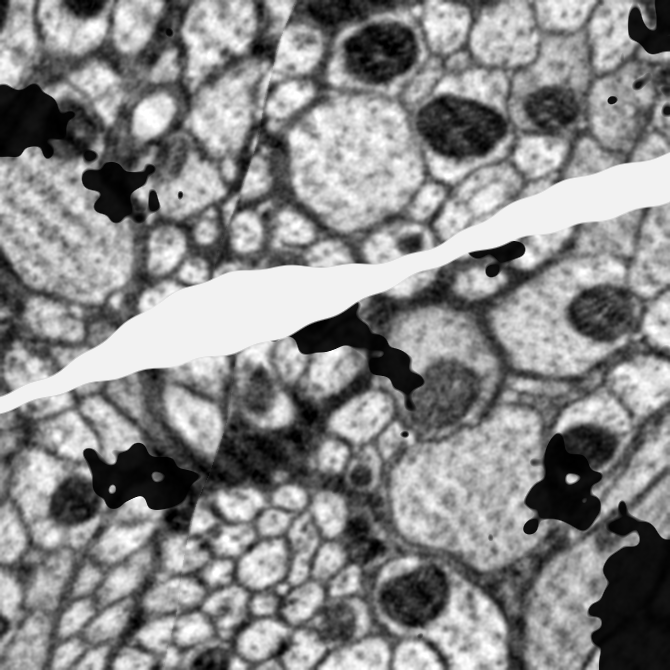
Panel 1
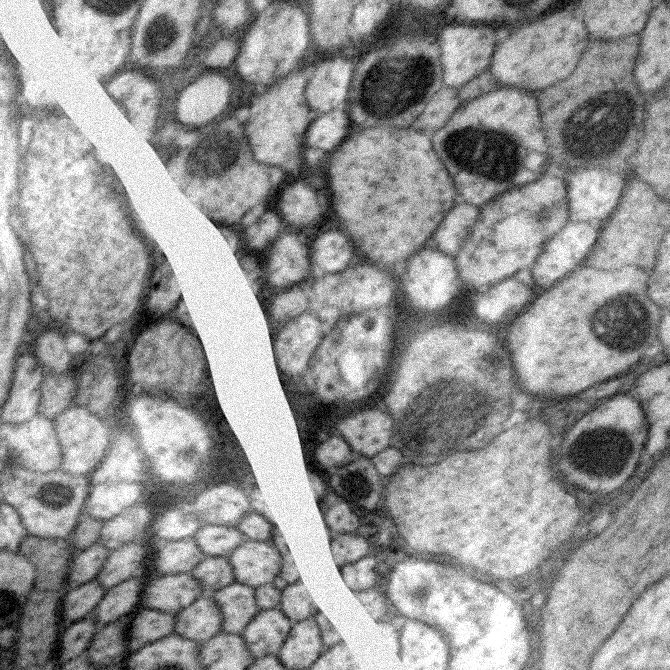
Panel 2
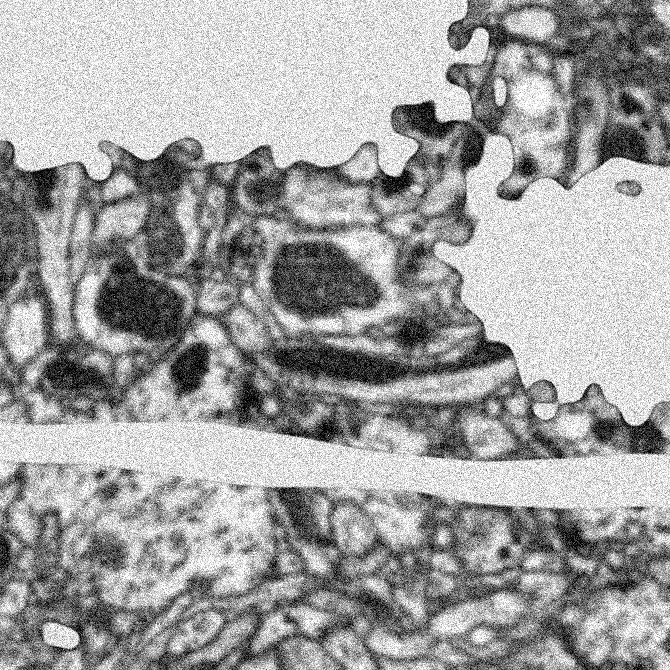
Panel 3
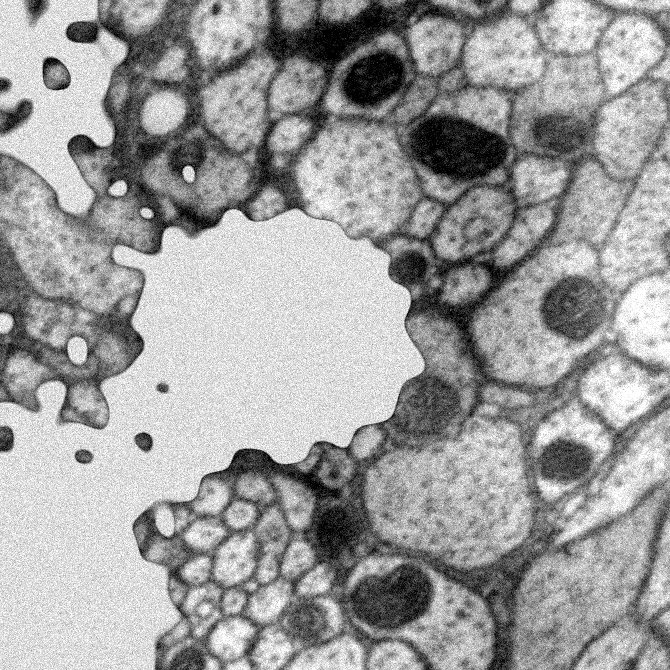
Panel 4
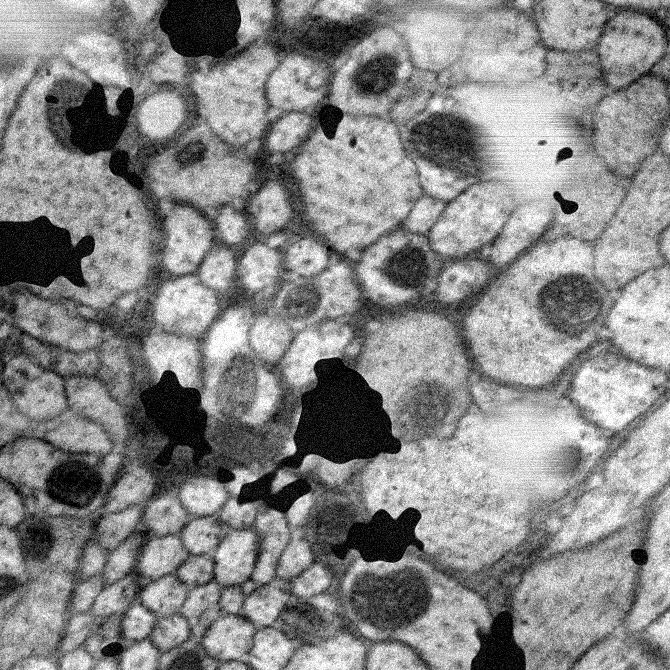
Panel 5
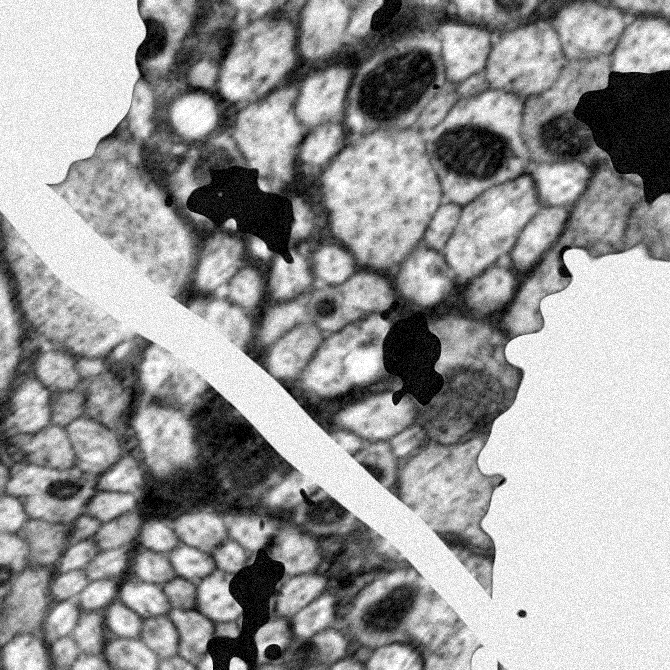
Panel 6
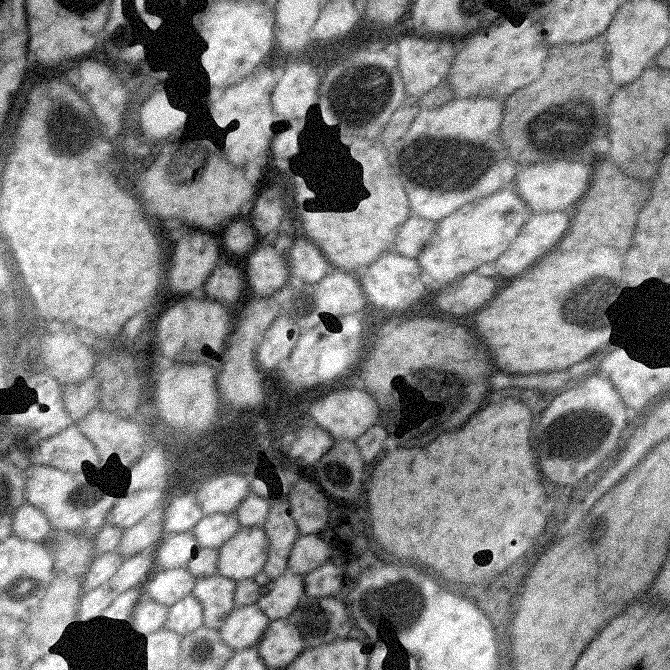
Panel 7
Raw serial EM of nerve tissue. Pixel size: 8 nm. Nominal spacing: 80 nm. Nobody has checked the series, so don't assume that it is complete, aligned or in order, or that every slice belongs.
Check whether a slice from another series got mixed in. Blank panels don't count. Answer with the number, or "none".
3

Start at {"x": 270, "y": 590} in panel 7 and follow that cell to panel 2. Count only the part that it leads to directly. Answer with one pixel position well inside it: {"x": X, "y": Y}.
{"x": 303, "y": 600}

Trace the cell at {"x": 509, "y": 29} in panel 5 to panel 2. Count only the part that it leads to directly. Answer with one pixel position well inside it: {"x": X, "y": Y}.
{"x": 541, "y": 53}

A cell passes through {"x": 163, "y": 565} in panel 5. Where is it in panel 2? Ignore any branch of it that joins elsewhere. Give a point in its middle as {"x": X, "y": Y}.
{"x": 182, "y": 555}

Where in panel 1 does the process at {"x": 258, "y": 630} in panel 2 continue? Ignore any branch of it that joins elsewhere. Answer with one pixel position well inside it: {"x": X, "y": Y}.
{"x": 264, "y": 639}

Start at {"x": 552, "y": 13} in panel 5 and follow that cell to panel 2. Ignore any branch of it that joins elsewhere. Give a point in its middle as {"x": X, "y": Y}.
{"x": 613, "y": 12}

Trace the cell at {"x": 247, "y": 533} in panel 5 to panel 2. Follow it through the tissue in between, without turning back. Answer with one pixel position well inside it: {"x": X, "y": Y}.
{"x": 257, "y": 565}

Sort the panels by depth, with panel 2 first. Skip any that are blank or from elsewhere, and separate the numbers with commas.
2, 6, 7, 1, 4, 5

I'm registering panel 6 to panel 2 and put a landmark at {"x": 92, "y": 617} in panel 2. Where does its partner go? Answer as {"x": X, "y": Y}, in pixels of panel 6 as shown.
{"x": 84, "y": 595}

